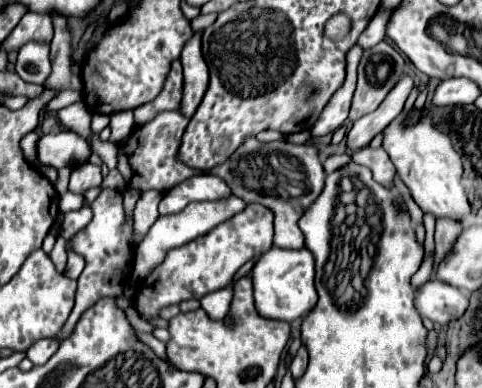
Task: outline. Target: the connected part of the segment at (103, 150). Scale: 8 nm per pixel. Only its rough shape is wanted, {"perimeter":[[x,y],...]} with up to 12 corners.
{"perimeter":[[93,134],[93,150],[107,164],[117,168],[119,148],[111,142],[99,142]]}

